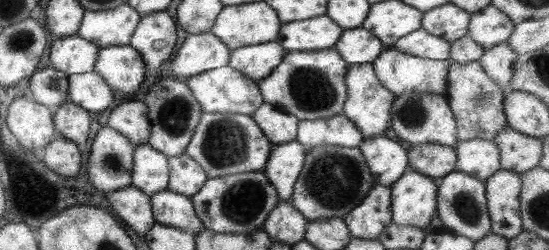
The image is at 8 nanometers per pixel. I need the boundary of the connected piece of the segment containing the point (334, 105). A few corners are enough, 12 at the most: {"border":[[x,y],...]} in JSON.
{"border":[[334,48],[286,52],[257,82],[298,120],[341,114],[347,65]]}

